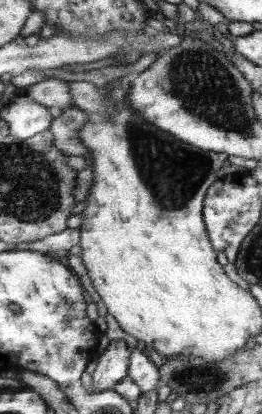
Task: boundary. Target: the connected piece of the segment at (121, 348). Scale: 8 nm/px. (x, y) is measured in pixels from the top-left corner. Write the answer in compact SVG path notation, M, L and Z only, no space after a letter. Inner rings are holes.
M112 339L106 349L98 354L93 373L94 389L91 393L113 390L115 385L128 376L131 349L123 339Z

